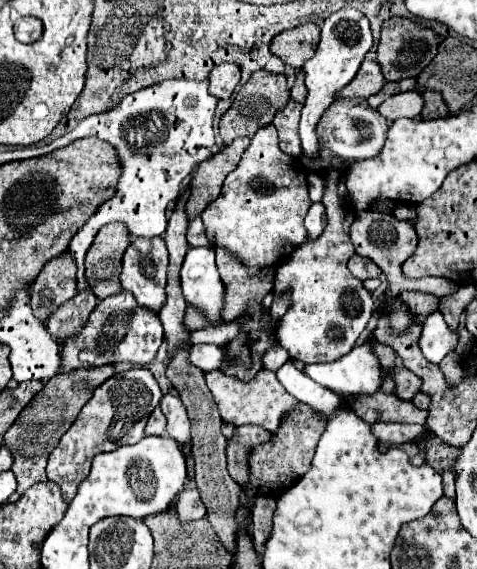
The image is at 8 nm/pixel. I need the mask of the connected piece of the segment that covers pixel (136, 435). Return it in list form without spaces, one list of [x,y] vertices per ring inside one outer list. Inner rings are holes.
[[[133,367],[129,371],[115,373],[103,385],[95,389],[95,395],[85,403],[69,431],[61,437],[59,445],[49,455],[47,479],[61,487],[63,499],[73,501],[77,483],[85,479],[91,461],[101,451],[111,451],[121,445],[137,443],[143,439],[143,429],[149,415],[159,405],[159,385],[153,373],[145,367]]]

